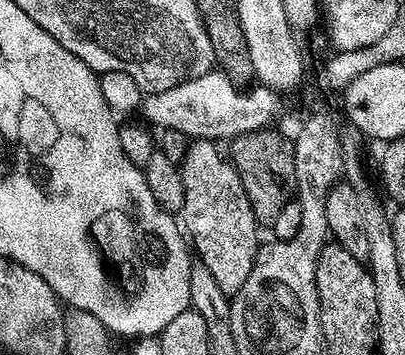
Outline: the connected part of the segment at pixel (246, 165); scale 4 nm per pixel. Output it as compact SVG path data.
M275 129L252 132L231 140L230 160L242 179L243 190L250 199L257 226L270 229L286 203L295 198L296 172L292 141Z

